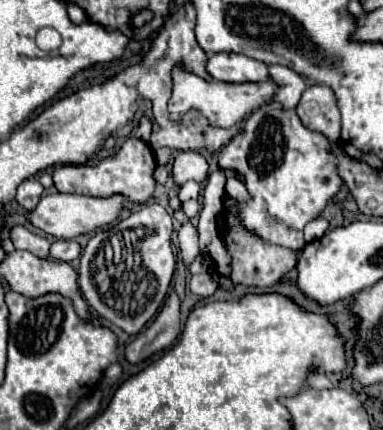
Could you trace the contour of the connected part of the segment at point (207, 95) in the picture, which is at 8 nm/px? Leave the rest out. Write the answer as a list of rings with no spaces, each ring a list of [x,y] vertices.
[[[174,68],[172,78],[174,78],[174,94],[172,94],[170,104],[168,104],[168,116],[172,122],[180,122],[190,110],[196,110],[202,116],[206,116],[212,126],[230,128],[238,120],[242,120],[246,116],[246,112],[266,104],[268,100],[272,100],[278,94],[276,82],[272,78],[258,82],[258,84],[252,84],[252,82],[244,82],[244,84],[214,82],[214,84],[210,84],[210,82],[202,80],[200,76],[194,76],[194,74],[184,72],[180,68]]]

